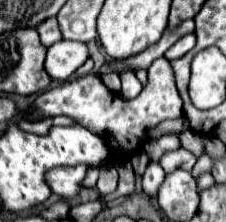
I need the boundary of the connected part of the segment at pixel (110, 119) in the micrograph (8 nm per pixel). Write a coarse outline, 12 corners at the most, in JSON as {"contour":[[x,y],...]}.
{"contour":[[169,61],[131,101],[97,73],[45,91],[33,119],[67,115],[107,137],[117,161],[183,115]]}

